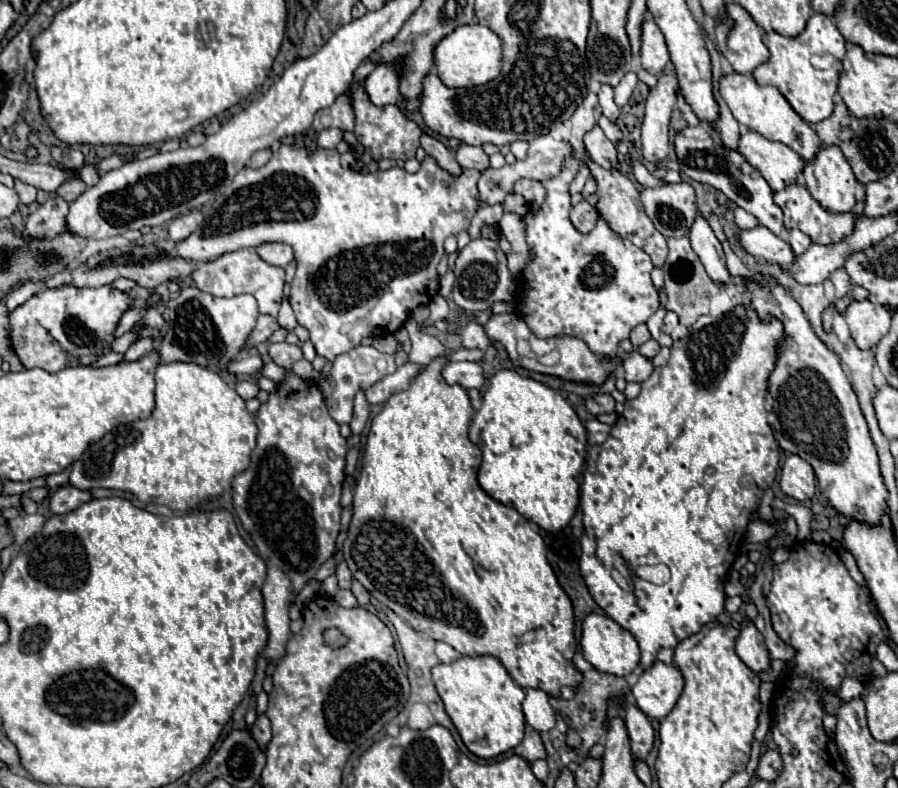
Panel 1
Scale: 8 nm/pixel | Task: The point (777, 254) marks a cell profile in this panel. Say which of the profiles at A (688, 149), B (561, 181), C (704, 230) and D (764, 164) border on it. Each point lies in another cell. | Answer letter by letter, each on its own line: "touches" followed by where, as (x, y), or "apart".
A: touches (770, 230)
B: apart
C: apart
D: apart

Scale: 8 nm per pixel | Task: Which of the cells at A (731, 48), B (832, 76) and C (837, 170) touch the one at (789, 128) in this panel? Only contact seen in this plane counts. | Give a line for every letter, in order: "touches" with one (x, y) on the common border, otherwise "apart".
A: touches (742, 74)
B: touches (784, 98)
C: touches (813, 157)

